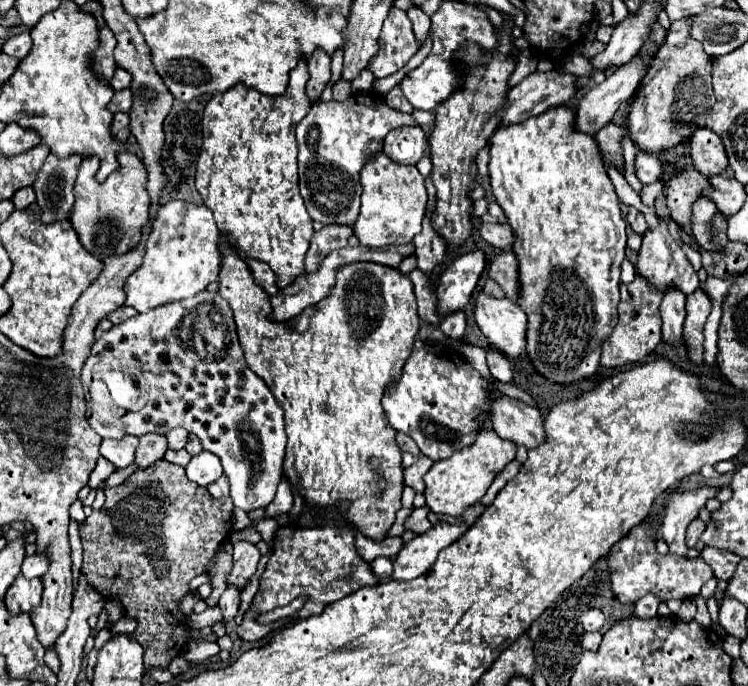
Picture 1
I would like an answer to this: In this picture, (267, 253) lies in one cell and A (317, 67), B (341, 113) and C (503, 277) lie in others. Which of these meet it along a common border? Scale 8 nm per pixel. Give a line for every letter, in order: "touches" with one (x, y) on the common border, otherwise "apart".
A: touches (306, 83)
B: touches (297, 167)
C: apart

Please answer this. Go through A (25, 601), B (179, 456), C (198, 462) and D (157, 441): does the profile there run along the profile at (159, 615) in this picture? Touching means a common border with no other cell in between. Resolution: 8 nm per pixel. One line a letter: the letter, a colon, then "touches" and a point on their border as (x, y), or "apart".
A: apart
B: touches (173, 463)
C: touches (193, 480)
D: touches (151, 464)

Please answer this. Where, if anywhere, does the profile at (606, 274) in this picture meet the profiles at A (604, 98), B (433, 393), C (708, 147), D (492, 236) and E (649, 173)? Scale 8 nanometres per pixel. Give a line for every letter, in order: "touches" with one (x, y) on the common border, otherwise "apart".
A: touches (578, 129)
B: apart
C: apart
D: touches (513, 234)
E: apart

